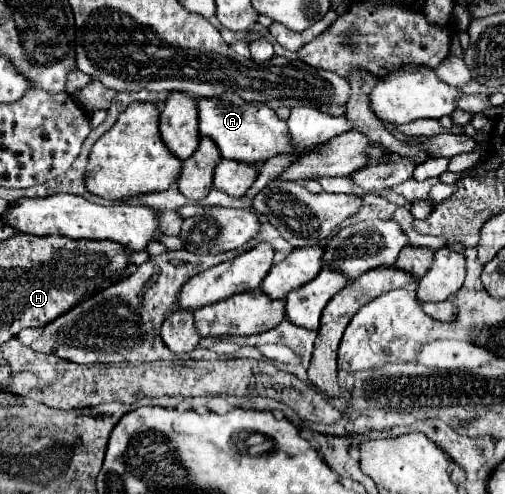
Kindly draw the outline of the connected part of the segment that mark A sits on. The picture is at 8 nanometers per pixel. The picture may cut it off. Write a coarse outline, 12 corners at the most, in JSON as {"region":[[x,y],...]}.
{"region":[[238,95],[200,99],[200,135],[224,159],[304,155],[286,121]]}

